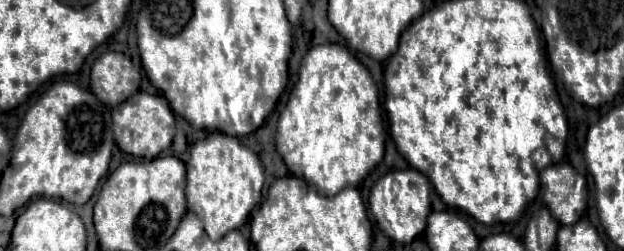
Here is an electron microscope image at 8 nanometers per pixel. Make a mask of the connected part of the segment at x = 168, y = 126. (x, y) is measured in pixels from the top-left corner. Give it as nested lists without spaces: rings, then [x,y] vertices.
[[[137,92],[127,102],[113,108],[113,134],[119,148],[137,158],[155,158],[163,150],[167,150],[175,136],[175,118],[169,108],[169,102],[163,94],[147,94]]]

